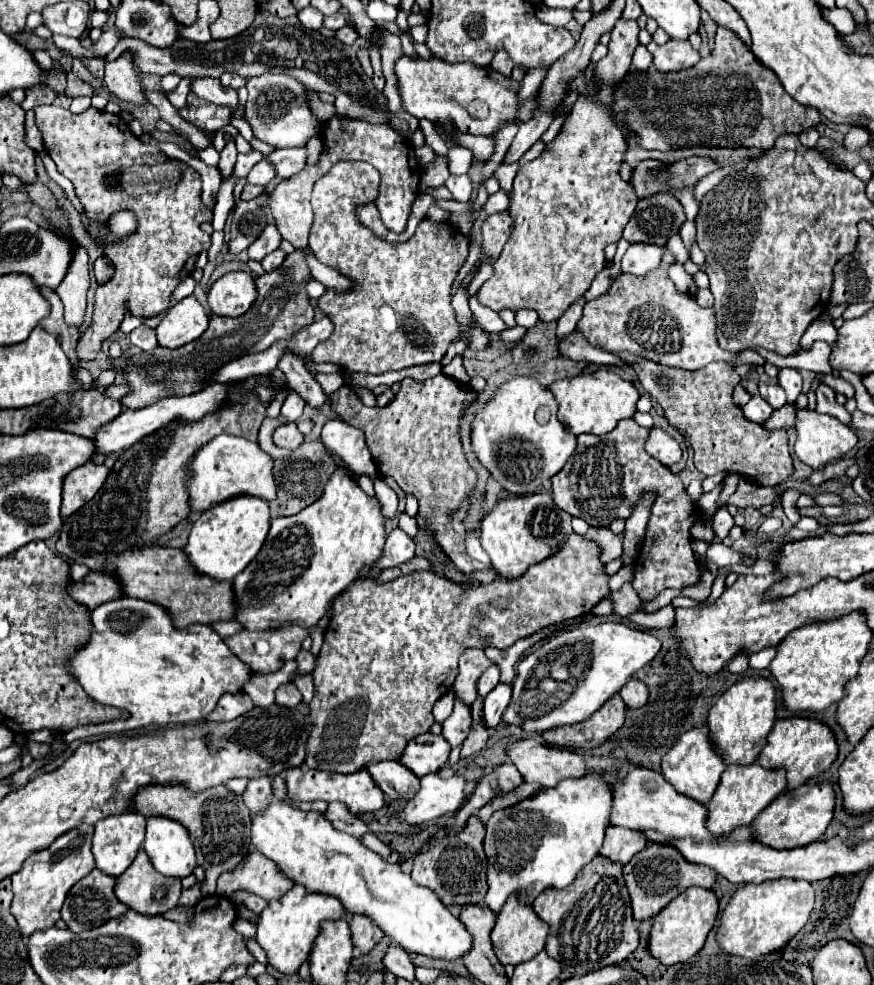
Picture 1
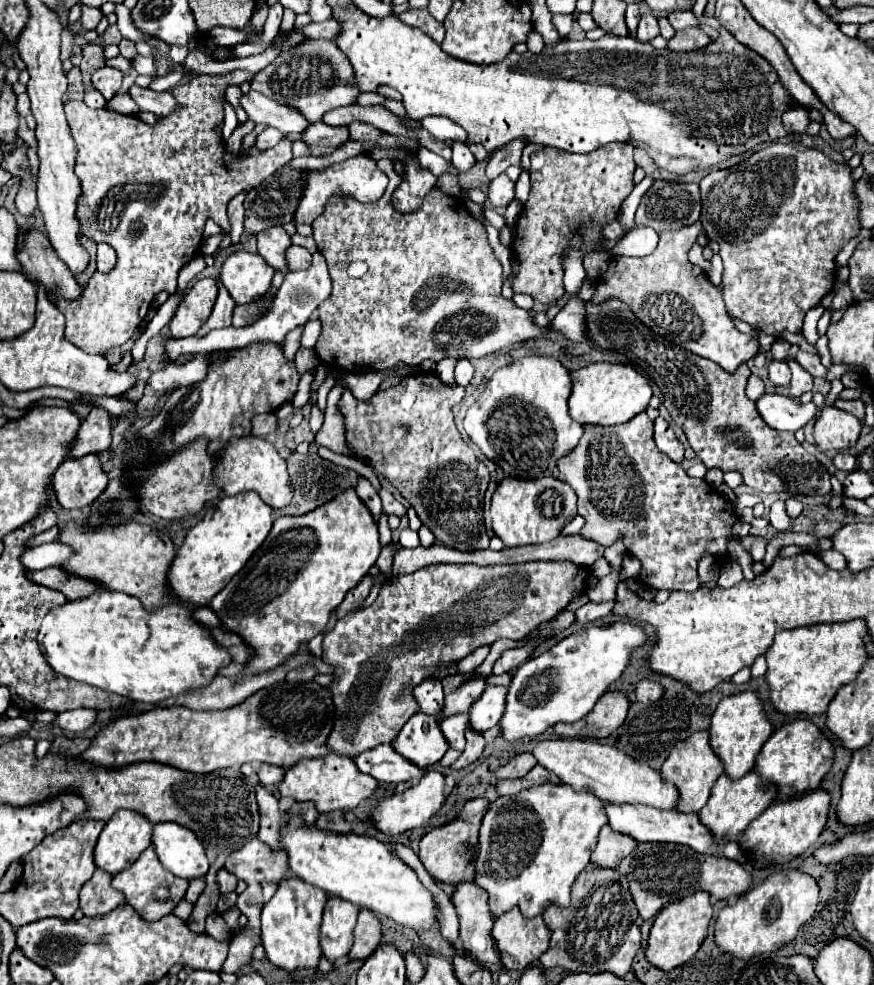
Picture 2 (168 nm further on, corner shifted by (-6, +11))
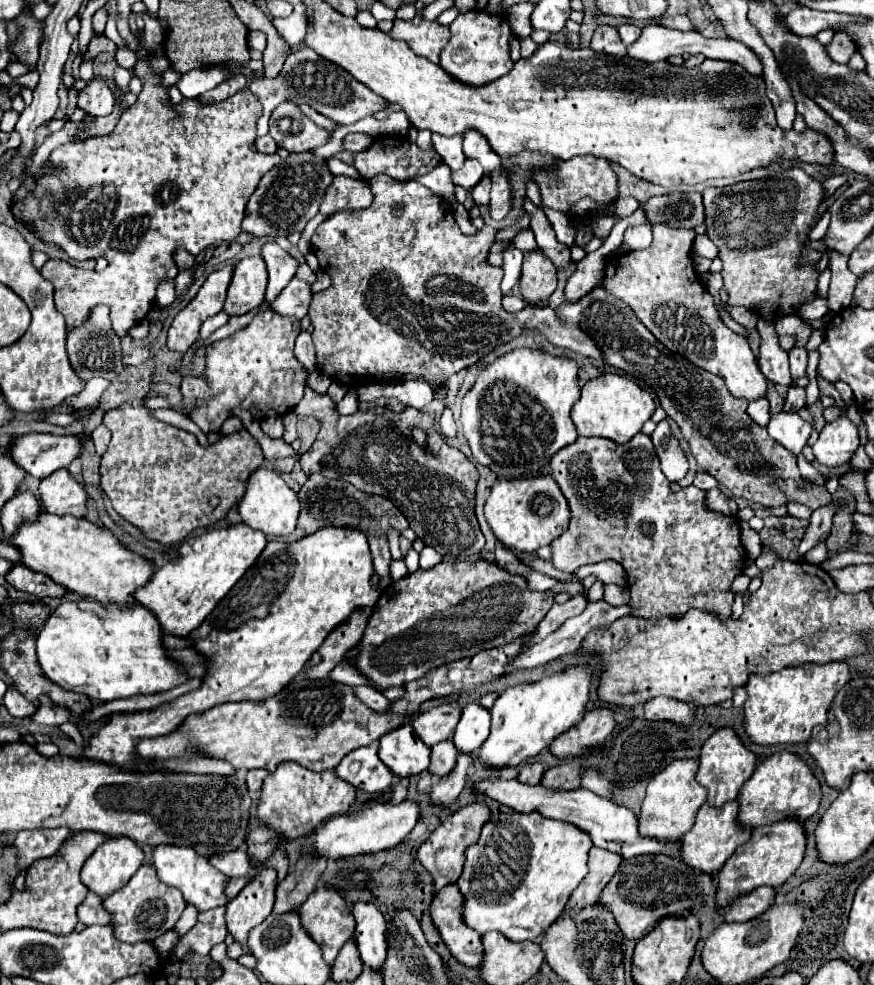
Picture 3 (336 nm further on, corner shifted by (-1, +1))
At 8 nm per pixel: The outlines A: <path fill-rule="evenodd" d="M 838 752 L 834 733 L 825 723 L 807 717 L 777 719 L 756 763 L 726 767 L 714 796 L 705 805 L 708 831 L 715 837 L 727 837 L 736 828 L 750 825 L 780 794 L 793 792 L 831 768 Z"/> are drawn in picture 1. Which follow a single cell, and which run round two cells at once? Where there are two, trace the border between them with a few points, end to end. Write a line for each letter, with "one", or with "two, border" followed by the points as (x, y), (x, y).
A: two, border (756, 763), (768, 769), (781, 767), (785, 774), (787, 790)

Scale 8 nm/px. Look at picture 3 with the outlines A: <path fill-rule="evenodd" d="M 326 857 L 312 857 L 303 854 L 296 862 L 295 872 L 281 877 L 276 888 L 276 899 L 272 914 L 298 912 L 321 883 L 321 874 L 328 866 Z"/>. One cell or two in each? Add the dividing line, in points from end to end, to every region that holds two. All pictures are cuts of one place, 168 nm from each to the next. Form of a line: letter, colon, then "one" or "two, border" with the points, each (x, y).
A: one

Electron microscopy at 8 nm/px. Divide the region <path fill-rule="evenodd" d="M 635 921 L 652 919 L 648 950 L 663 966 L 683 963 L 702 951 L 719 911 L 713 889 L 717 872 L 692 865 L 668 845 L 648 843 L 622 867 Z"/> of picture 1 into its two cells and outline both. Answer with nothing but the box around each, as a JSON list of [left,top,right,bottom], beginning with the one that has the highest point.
[[622,843,717,921],[648,888,718,966]]

